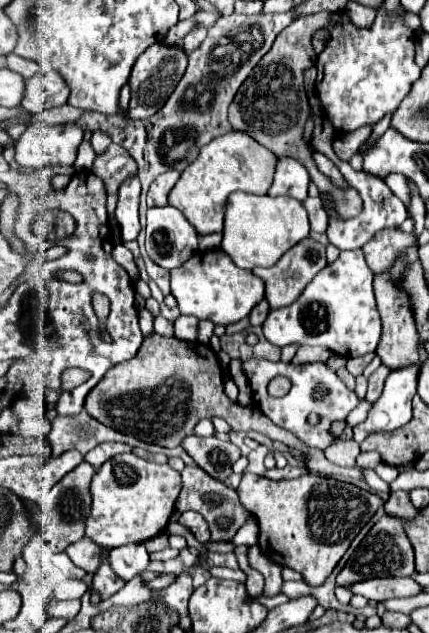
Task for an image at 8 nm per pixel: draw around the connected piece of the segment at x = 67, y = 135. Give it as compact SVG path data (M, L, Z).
M32 123L16 141L16 161L22 167L44 169L50 165L72 167L84 131L78 125L42 125Z

